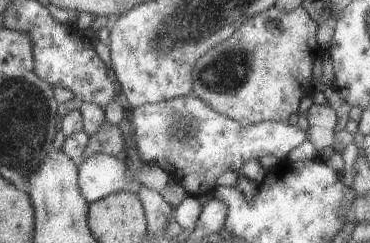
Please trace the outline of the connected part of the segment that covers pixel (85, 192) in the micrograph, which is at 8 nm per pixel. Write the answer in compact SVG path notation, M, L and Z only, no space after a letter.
M96 153L77 166L77 187L78 193L90 204L118 191L134 193L140 184L126 179L122 155L110 157Z

